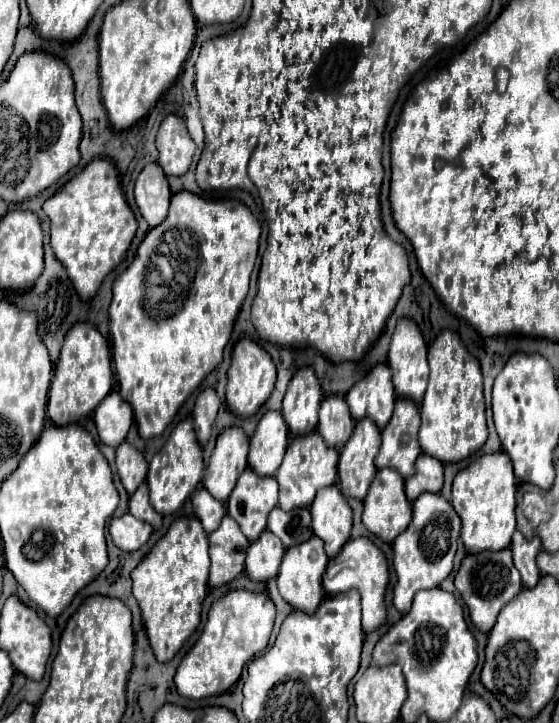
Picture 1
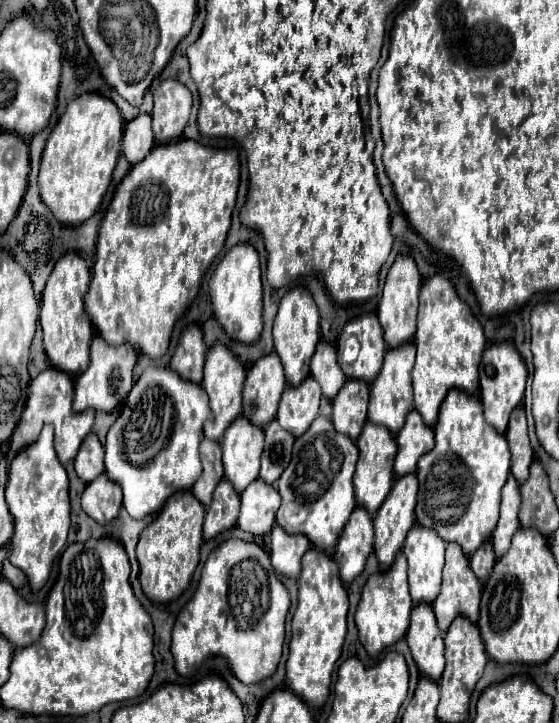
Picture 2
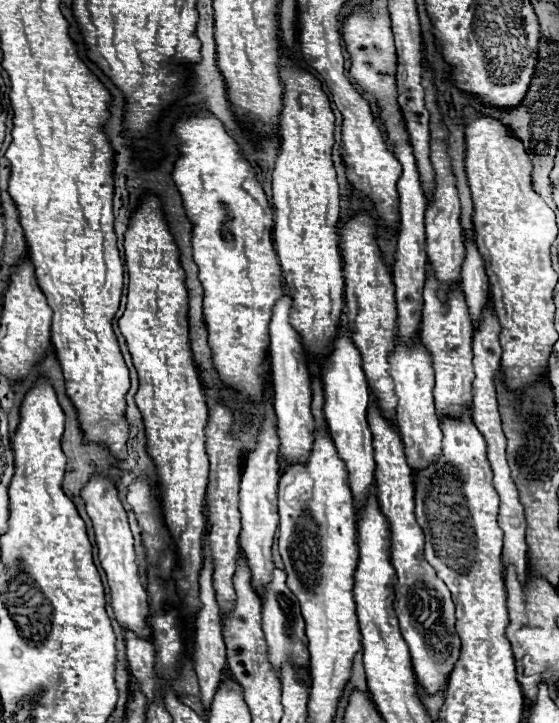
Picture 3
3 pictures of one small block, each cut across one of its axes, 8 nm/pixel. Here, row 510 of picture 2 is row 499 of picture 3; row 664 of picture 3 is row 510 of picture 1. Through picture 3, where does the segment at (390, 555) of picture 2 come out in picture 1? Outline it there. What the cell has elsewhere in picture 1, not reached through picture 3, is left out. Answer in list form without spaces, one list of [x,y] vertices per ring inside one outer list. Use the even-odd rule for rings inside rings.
[[[422,494],[412,504],[412,522],[410,526],[394,540],[394,568],[398,582],[394,586],[394,606],[406,614],[418,590],[440,586],[440,582],[452,572],[458,536],[460,536],[460,518],[454,512],[452,504],[442,496]]]

